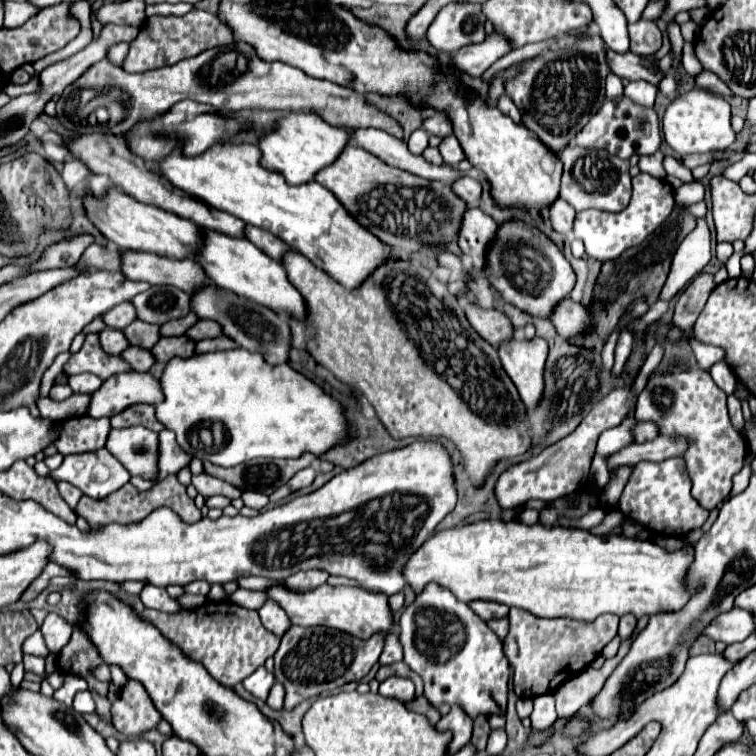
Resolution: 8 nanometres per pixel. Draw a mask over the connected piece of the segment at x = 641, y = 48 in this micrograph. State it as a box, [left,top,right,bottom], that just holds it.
[629,20,663,54]

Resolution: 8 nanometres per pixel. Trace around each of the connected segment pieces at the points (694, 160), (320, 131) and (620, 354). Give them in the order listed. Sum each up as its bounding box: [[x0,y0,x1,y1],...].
[[683,154,713,170],[259,114,349,184],[613,322,633,376]]

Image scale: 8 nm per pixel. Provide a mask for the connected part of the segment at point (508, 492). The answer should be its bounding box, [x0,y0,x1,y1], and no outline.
[495,384,635,510]

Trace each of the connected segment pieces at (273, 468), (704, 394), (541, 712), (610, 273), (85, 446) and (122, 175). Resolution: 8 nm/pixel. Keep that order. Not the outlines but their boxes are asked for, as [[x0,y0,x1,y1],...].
[[205,454,313,494],[635,368,749,510],[531,692,557,728],[569,208,695,348],[53,416,109,454],[67,132,245,238]]

